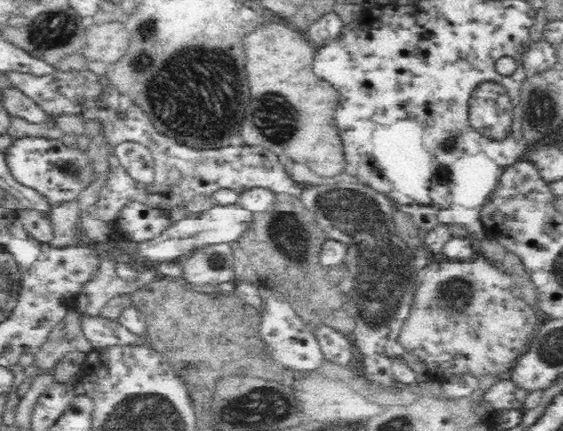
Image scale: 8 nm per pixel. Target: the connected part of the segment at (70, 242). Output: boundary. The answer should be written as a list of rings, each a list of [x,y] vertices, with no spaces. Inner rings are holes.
[[[77,200],[67,201],[53,207],[51,213],[51,226],[53,227],[53,239],[49,241],[51,247],[63,249],[73,247],[77,244],[77,237],[82,234],[79,227],[79,218],[81,215]],[[79,209],[79,215],[75,215]]]

